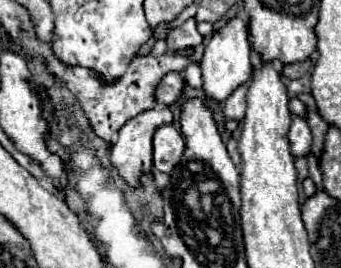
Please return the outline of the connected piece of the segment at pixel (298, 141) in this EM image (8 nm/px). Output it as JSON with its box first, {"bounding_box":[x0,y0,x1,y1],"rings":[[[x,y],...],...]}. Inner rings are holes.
{"bounding_box":[288,115,312,157],"rings":[[[292,115],[292,125],[290,125],[290,131],[288,131],[288,139],[290,139],[290,151],[292,151],[294,157],[304,157],[304,155],[310,153],[312,133],[310,133],[310,127],[308,127],[304,117]]]}

